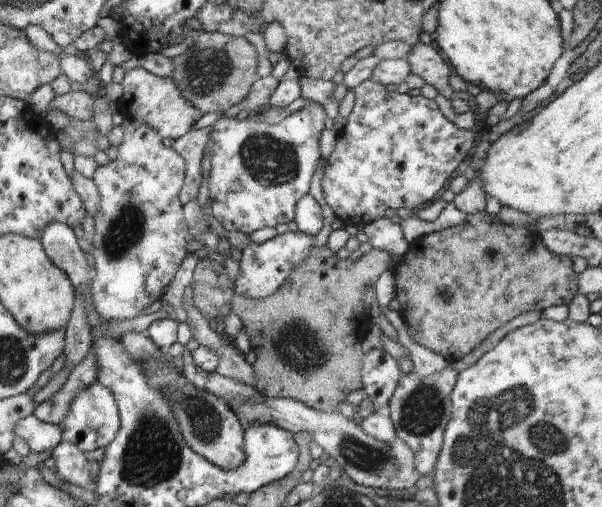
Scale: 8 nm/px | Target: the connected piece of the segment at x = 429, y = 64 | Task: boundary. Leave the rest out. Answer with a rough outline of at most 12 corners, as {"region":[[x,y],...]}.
{"region":[[418,41],[406,59],[446,99],[454,74],[434,47]]}

